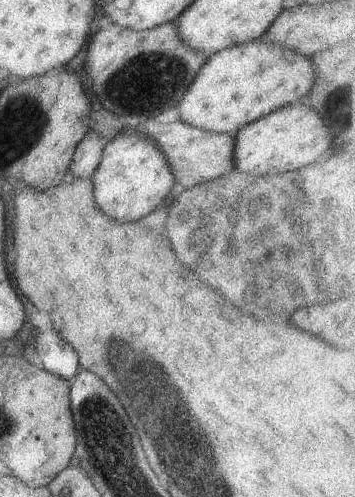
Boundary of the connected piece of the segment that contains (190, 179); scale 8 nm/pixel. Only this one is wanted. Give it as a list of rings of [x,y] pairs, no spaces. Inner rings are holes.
[[[152,119],[141,120],[139,126],[130,126],[128,130],[146,135],[158,146],[163,157],[168,161],[174,182],[183,186],[184,189],[220,178],[235,169],[233,159],[235,140],[233,135],[205,131],[188,126],[182,121],[157,124]]]

